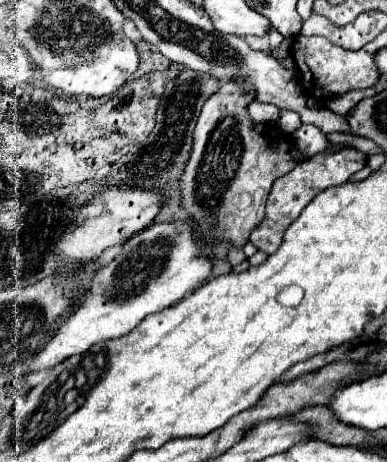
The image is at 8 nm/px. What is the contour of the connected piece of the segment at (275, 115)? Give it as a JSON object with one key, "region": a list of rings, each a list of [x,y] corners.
{"region":[[[254,100],[248,105],[248,113],[255,123],[274,124],[280,117],[280,110],[273,104]]]}

